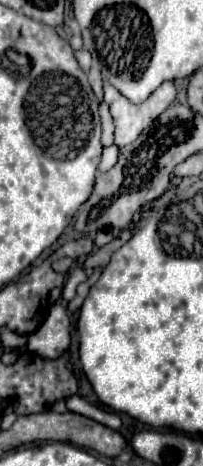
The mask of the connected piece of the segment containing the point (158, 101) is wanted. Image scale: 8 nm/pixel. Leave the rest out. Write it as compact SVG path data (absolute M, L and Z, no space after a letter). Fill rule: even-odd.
M104 81L104 101L114 117L114 143L128 145L176 99L174 81L164 81L144 103L130 103L110 81Z

